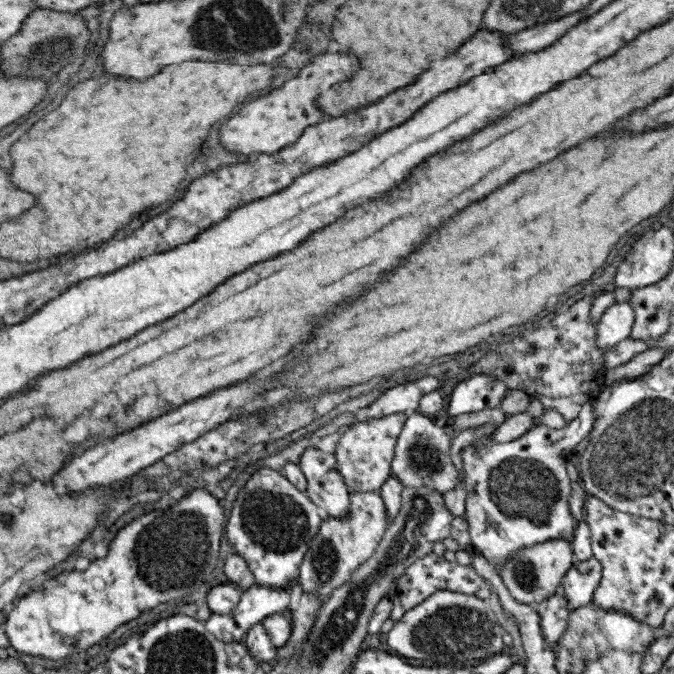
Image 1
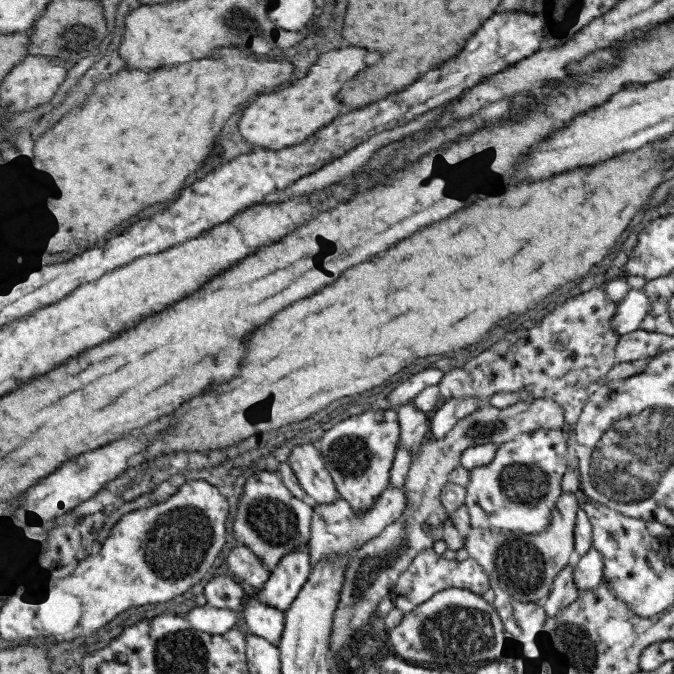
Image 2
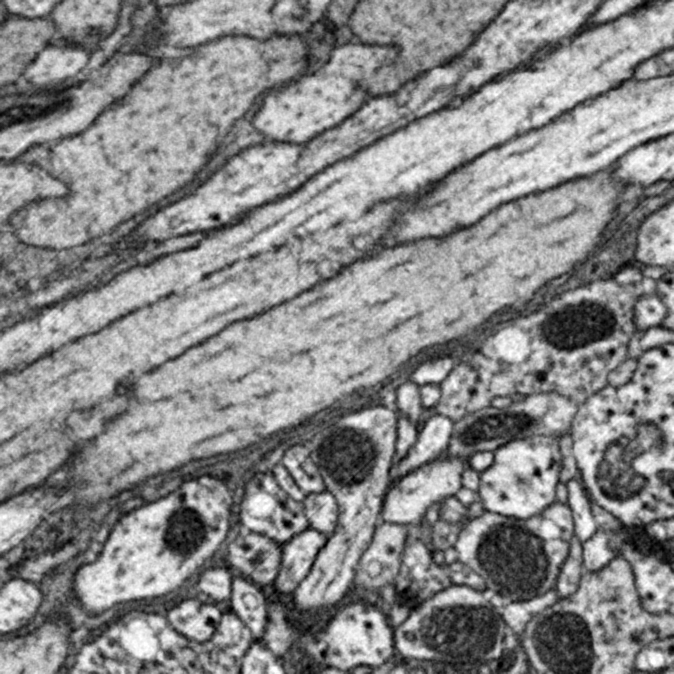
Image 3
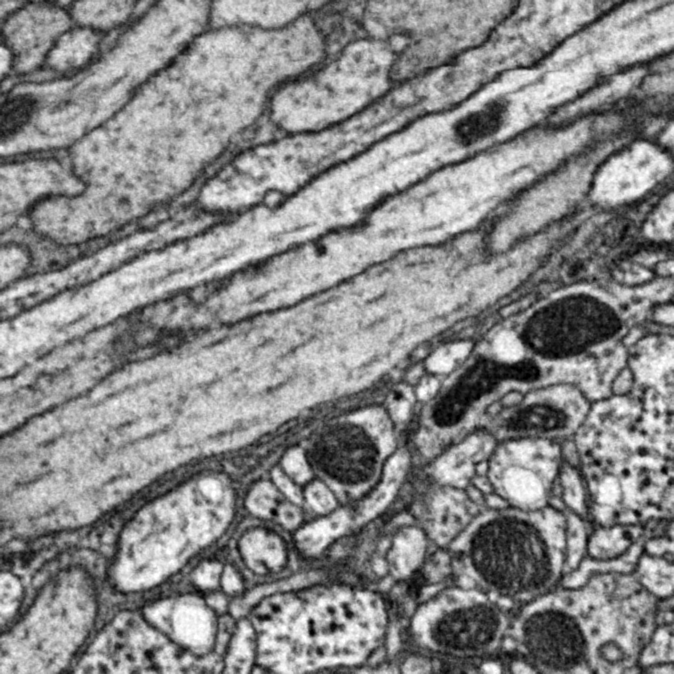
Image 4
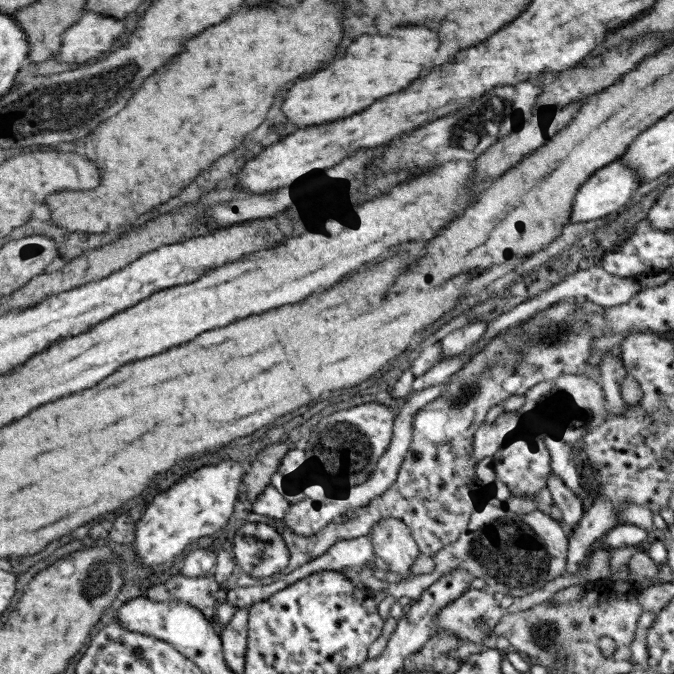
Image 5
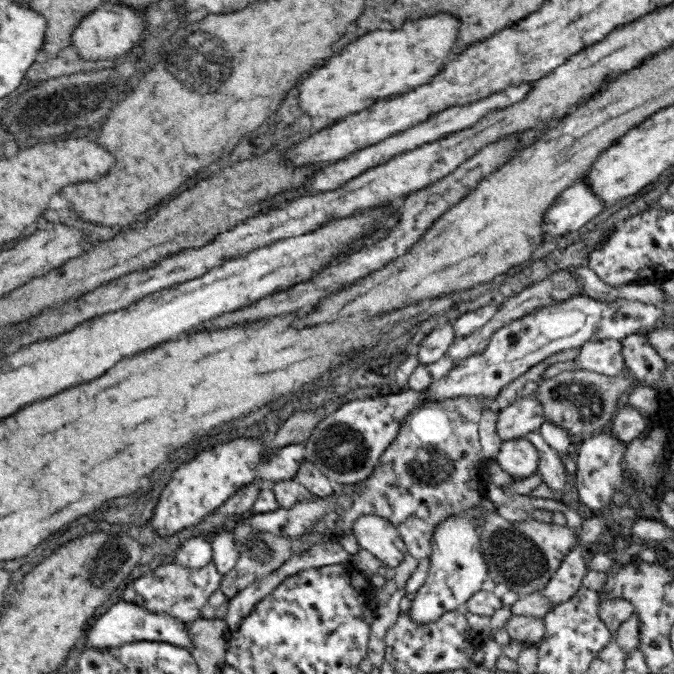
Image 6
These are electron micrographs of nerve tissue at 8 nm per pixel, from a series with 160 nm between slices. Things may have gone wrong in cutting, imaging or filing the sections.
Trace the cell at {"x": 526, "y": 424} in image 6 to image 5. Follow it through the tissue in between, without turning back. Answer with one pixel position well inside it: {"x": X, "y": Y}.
{"x": 487, "y": 440}

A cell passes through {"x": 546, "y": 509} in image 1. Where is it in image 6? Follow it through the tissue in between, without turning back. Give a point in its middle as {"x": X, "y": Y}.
{"x": 517, "y": 457}

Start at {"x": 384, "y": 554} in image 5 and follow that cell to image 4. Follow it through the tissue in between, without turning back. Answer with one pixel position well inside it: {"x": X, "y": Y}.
{"x": 404, "y": 558}

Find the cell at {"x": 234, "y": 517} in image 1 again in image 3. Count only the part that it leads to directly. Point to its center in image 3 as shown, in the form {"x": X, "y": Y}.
{"x": 265, "y": 508}

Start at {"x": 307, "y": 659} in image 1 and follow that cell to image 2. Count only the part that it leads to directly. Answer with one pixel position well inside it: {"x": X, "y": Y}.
{"x": 373, "y": 569}

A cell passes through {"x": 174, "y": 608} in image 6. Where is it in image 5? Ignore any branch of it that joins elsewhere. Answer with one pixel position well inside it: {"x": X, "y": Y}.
{"x": 198, "y": 592}

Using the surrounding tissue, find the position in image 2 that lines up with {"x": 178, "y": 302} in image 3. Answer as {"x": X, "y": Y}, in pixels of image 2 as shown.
{"x": 178, "y": 302}

